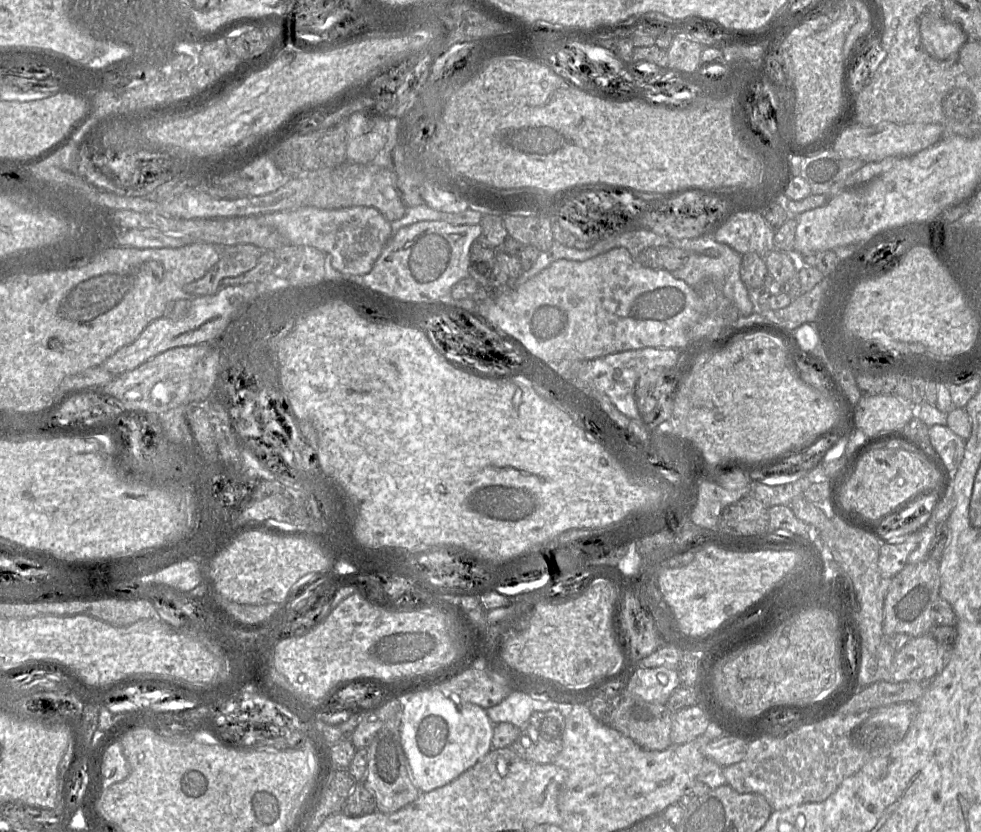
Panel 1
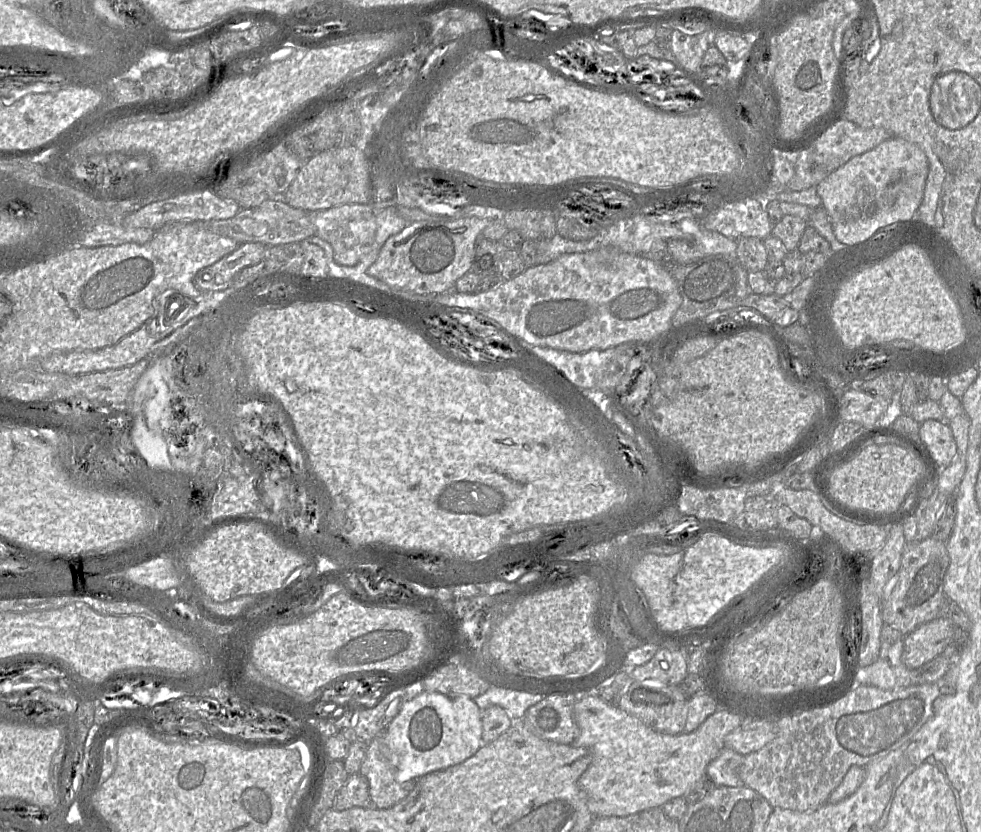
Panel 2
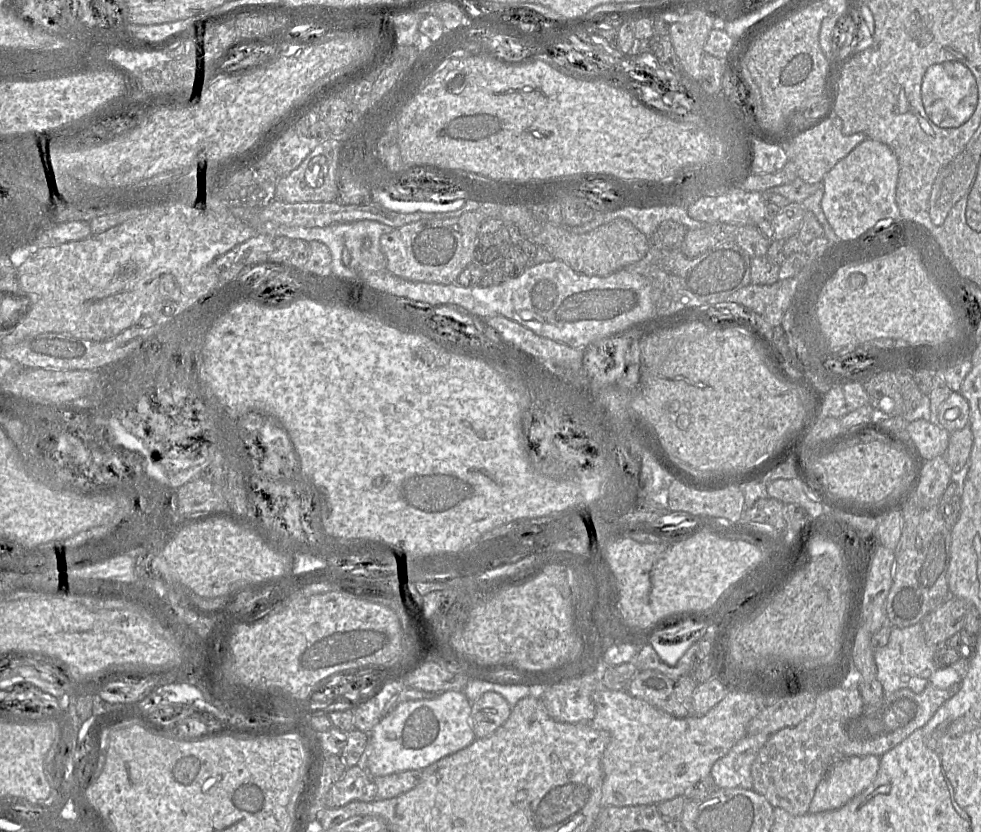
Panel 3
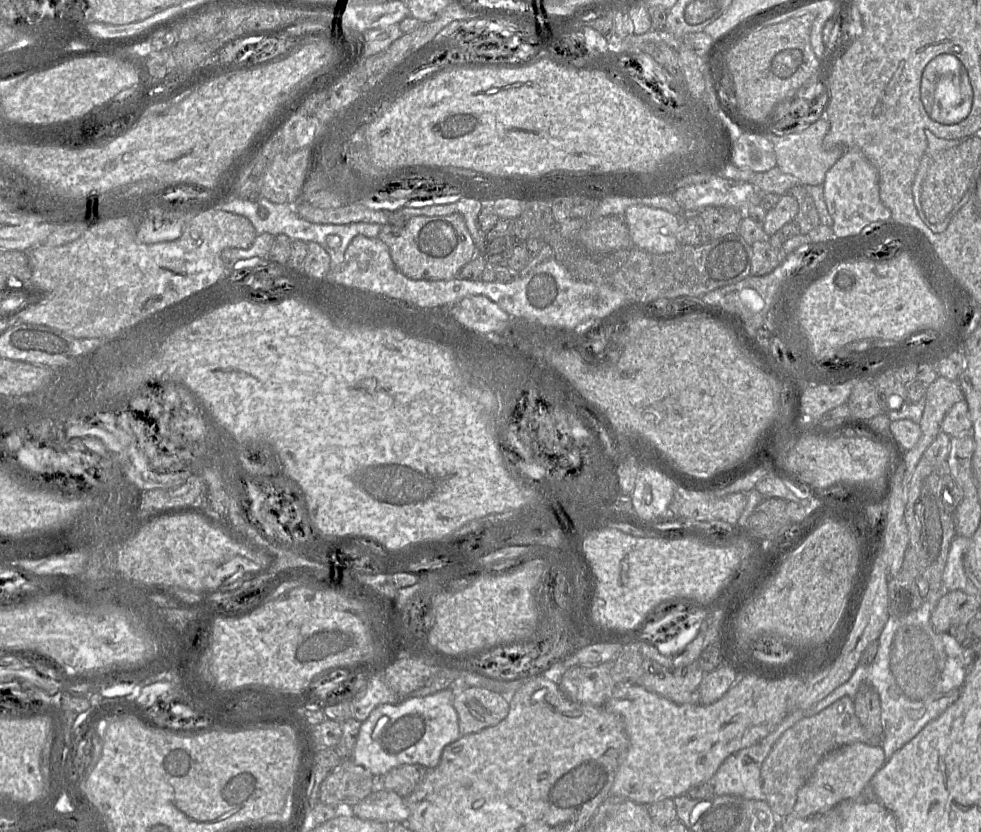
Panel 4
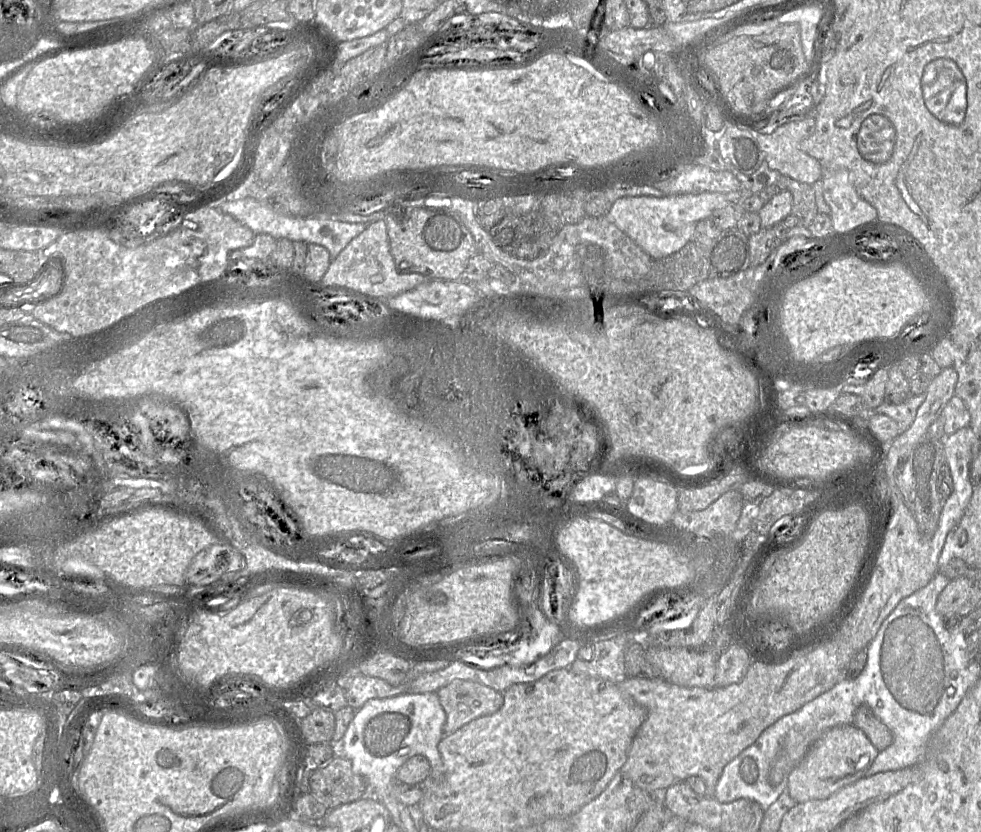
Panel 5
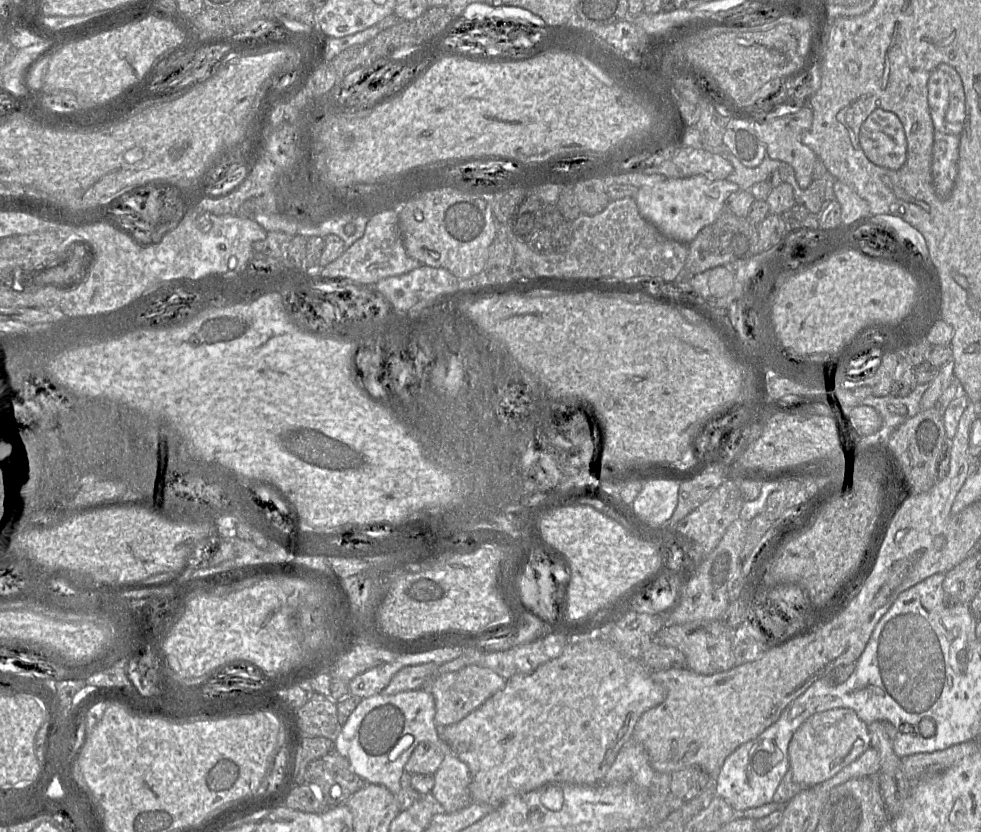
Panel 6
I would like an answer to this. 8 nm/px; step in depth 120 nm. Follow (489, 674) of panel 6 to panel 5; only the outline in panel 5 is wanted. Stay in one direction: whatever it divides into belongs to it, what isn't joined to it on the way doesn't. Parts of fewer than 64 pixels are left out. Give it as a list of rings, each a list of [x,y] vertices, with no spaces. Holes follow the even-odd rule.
[[[454,680],[437,694],[446,713],[444,736],[479,717],[497,712],[504,703],[502,692],[468,680]]]

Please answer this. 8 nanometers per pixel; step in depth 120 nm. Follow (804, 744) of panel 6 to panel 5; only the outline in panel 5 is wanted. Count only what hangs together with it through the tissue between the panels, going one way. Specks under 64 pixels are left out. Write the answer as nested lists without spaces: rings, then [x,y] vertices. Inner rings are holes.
[[[853,724],[827,730],[810,747],[802,761],[788,776],[788,791],[798,803],[826,799],[839,789],[866,777],[879,751],[865,733]]]

